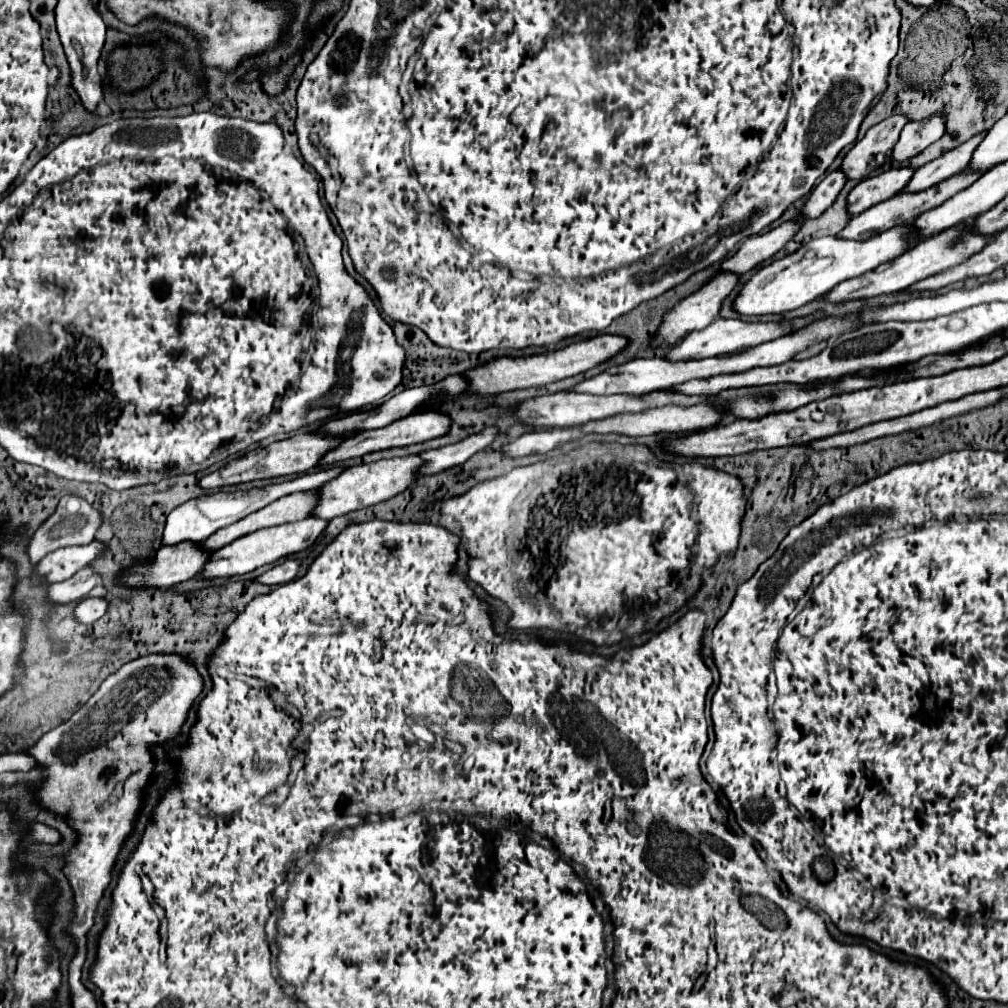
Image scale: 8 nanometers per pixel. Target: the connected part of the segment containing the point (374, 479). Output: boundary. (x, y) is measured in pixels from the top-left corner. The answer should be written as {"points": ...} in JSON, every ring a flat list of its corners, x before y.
{"points":[[408,455,408,457,396,457,396,459,382,459,370,465,356,465,344,469,334,481,326,481,326,485,318,487,318,505,312,509,310,517,320,517,320,519,334,519,338,515,346,515,356,509,364,509,370,505,376,505,380,501,386,501,404,489,408,489,416,479,414,471,422,465,422,459,418,455]]}

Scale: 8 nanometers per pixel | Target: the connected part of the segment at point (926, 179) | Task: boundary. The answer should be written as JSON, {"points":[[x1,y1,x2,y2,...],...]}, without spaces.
{"points":[[976,135,976,137,968,139,966,143,958,145,954,151,944,153,936,161,930,161,924,167,916,169,914,177,906,183,906,189,902,189,902,191,904,193,920,193,920,191,926,191,926,189,954,177,956,173,964,171,976,145,982,141,982,137,984,135]]}

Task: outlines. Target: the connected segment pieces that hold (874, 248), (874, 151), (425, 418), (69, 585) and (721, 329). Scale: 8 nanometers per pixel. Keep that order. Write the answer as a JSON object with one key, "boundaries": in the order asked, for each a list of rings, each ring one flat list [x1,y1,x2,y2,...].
{"boundaries":[[[908,225,892,227,882,235,870,237,866,241,842,241,836,237,822,237,810,241,810,245,802,245,802,249,772,261,758,269,740,289,738,297,732,303,732,309,744,317,762,317,762,315,782,315,786,311,798,309,816,297,828,293,834,285,858,277,884,261,890,261,902,255,908,249,908,237,912,231]],[[894,115,894,117,888,117,888,119,880,121,878,125,870,127,866,131,864,139,860,139,846,153,846,157,844,157,842,165,840,165,846,179,862,181,874,169,884,165,890,159,892,147,896,145,898,135,900,135,900,131,902,131,902,127,906,123,908,123,908,119,904,115]],[[430,411,430,413,412,413,410,417,402,417,382,429,372,429,372,431,362,431,358,435,352,435,352,437,346,437,340,445,336,445,334,449,330,449,320,461,318,465,320,467,328,467,328,465,336,465,336,463,342,463,342,461,350,461,350,459,356,459,356,457,362,457,366,453,372,453,372,451,382,451,382,449,392,449,392,447,406,447,406,445,412,445,412,443,422,443,422,441,428,441,428,439,436,439,436,437,442,437,446,431,450,429,450,419,446,415,442,415,440,411]],[[84,567,74,577,50,585,46,591,46,599,50,605,66,605,86,597,94,587,96,587,96,573,92,571,92,567]],[[728,319,728,321,714,321,710,327,702,329,702,331,694,331,690,335,684,337,684,341,680,345,676,345,674,349,670,349,664,359,668,361,688,361,688,359,708,359,708,357,718,357,718,355,726,355,726,353,736,353,738,349,746,349,746,347,756,347,760,343,778,339,782,335,786,335,792,327,804,327,808,325,812,319,796,319,792,323,744,323,740,319]]]}

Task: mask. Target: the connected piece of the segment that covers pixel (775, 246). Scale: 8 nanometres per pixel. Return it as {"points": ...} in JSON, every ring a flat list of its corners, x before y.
{"points":[[786,221,780,227,764,233,764,235,756,235,744,241,744,245,728,259,722,261,718,273,734,273,734,275,744,275,750,269,754,269,758,263,766,261,768,257,772,257,778,249,782,249,792,237,794,233,800,229,798,223,794,221]]}

